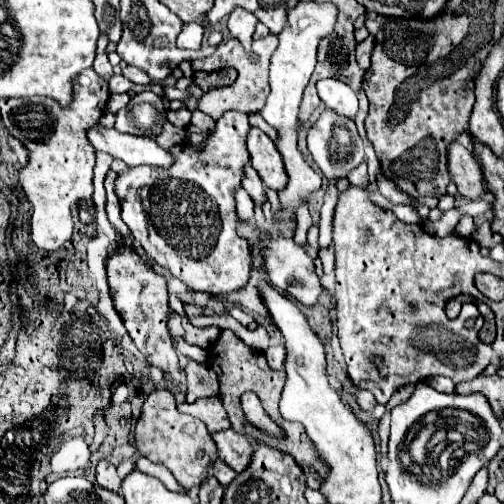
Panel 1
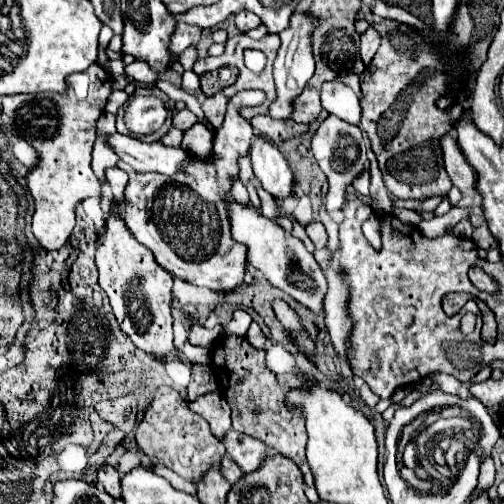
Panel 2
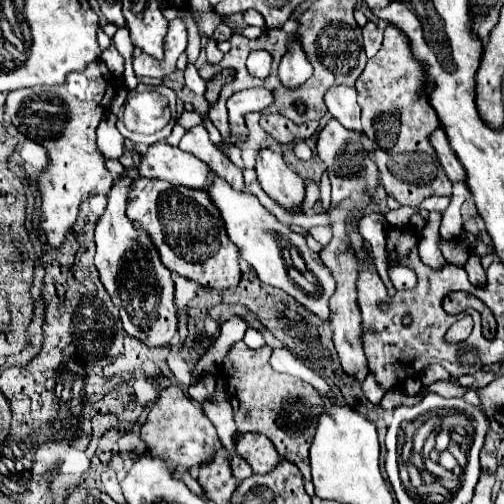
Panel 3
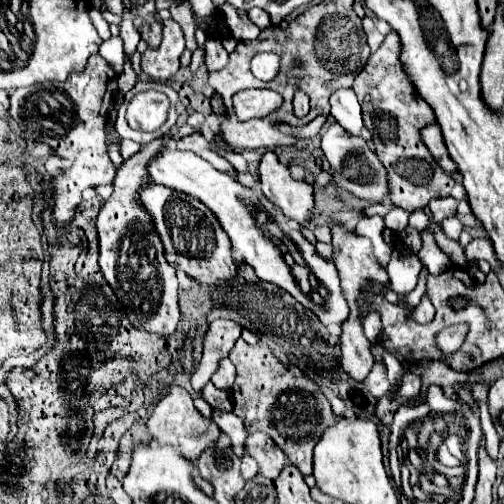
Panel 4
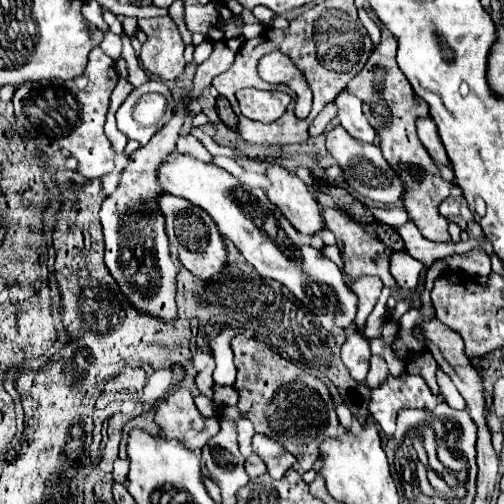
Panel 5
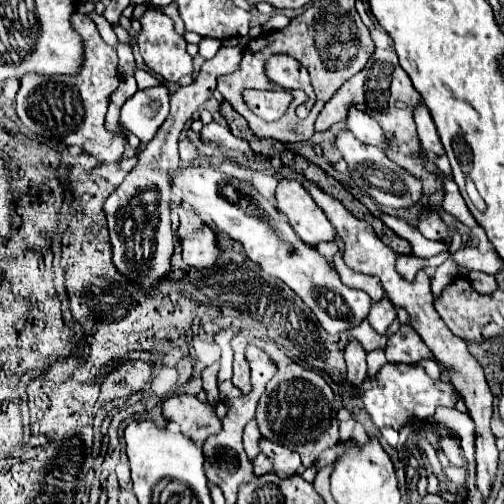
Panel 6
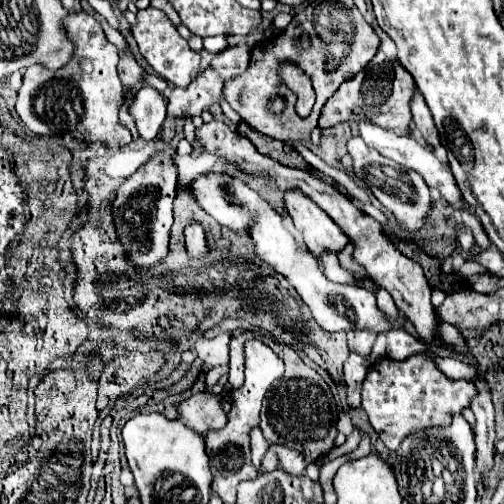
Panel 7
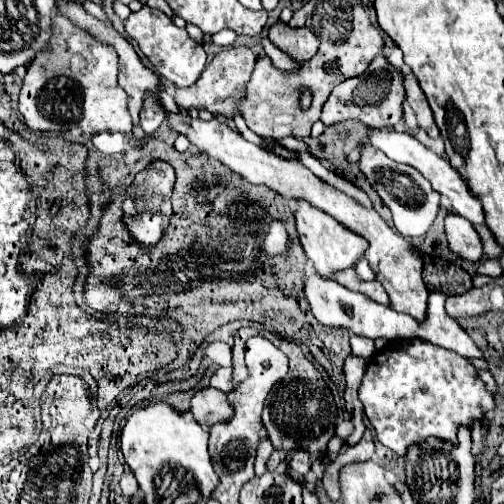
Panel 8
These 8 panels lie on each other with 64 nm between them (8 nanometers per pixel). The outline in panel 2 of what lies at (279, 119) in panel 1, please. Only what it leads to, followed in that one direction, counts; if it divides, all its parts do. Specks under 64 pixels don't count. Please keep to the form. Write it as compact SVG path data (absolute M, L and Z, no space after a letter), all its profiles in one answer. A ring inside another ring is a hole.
M292 14L290 26L280 34L282 46L274 62L274 82L276 82L278 98L270 106L270 112L268 112L268 116L272 118L290 118L292 100L302 92L302 88L314 76L314 56L312 56L312 46L310 46L310 36L312 36L314 26L316 22L308 14Z

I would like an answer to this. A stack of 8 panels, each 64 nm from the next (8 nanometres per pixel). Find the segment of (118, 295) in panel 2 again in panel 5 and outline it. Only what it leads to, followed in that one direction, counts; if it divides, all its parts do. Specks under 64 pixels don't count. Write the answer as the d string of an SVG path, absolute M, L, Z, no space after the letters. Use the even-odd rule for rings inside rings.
M224 42L214 44L212 56L198 66L194 76L194 90L186 94L180 104L174 106L174 116L158 130L146 146L140 146L130 154L130 160L122 172L118 188L104 200L100 210L100 222L106 240L106 266L112 278L118 282L122 294L142 312L160 316L162 320L176 318L176 266L170 256L170 242L166 236L166 220L158 208L158 198L164 194L156 172L170 156L176 154L176 140L180 128L188 116L188 106L198 100L204 88L212 86L212 78L226 72L234 64L236 52L230 50Z

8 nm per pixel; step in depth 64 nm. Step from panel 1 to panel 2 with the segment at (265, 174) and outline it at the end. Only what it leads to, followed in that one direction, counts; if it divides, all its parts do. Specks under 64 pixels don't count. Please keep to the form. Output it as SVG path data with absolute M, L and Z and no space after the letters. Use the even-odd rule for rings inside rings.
M256 136L250 144L250 158L254 174L268 194L274 198L288 198L294 194L294 174L274 142Z

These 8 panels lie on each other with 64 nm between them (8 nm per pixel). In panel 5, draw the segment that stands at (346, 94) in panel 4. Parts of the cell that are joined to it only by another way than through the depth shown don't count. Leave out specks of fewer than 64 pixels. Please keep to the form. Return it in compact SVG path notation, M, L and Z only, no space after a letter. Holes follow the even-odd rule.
M340 92L336 96L338 104L338 120L340 124L358 140L362 142L376 142L376 130L368 122L368 118L362 114L360 100L356 96L350 96L346 92Z

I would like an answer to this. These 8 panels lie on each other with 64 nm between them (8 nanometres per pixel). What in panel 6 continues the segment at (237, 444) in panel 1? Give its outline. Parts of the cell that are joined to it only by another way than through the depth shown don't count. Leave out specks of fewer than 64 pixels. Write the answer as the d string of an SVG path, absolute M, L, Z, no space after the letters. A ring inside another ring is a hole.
M262 438L260 442L260 448L262 448L262 454L266 454L272 464L274 464L274 472L278 476L294 476L298 474L302 462L300 462L300 456L298 452L292 452L290 448L284 448L272 440L266 440Z

